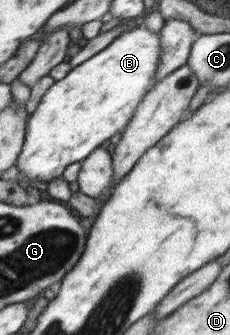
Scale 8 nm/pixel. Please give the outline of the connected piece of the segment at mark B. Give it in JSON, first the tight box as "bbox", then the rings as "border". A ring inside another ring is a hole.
{"bbox":[16,25,160,182],"border":[[[140,25],[122,32],[106,48],[74,67],[65,77],[54,82],[44,94],[36,111],[29,116],[25,139],[16,166],[28,180],[50,182],[63,175],[65,168],[73,162],[81,162],[96,147],[108,143],[116,132],[124,132],[138,104],[153,86],[152,79],[158,69],[160,57],[160,34]]]}

